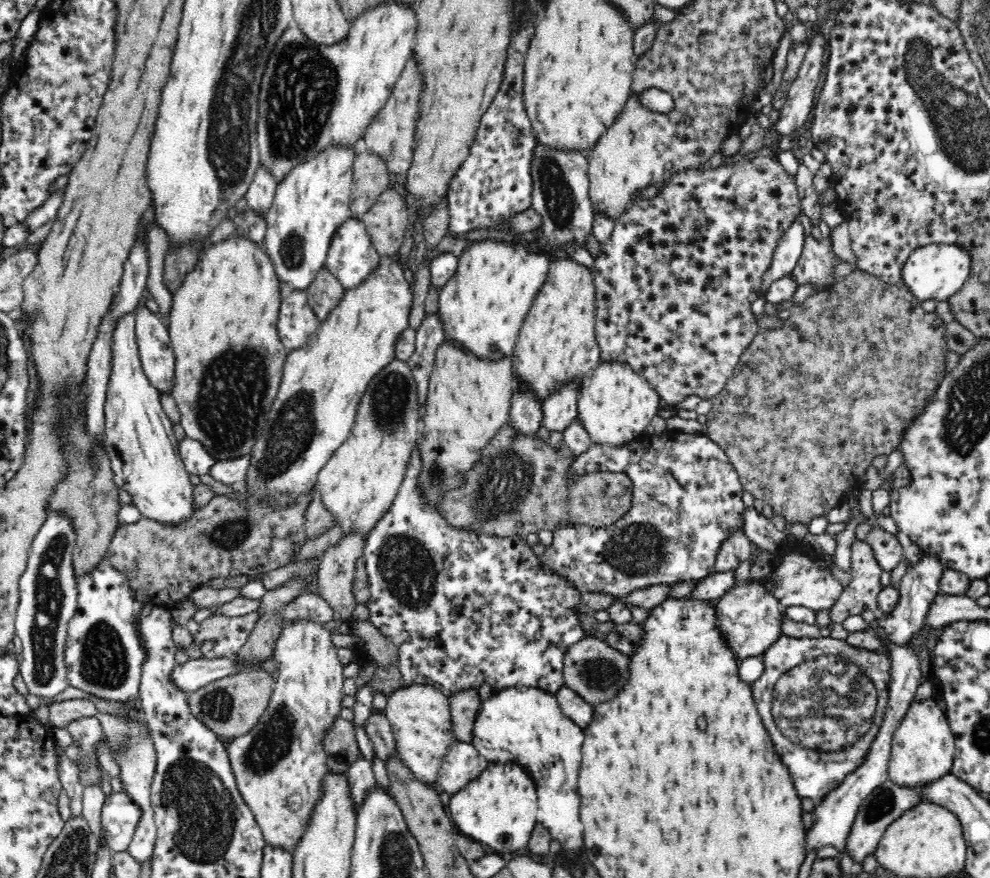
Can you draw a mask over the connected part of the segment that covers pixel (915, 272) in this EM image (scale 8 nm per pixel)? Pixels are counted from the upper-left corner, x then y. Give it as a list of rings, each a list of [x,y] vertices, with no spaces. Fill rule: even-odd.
[[[957,242],[934,243],[910,253],[901,272],[901,284],[918,300],[948,300],[962,288],[971,271],[970,253]]]

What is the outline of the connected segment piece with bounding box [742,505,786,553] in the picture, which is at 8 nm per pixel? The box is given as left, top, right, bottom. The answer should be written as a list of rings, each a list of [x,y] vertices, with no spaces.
[[[754,505],[747,506],[742,512],[743,531],[760,551],[776,553],[777,548],[786,539],[784,532],[776,529],[771,519]]]

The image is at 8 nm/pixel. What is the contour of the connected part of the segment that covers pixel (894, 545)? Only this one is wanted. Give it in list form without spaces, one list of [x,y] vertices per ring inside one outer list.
[[[876,527],[867,534],[867,541],[872,546],[876,561],[884,570],[892,570],[902,558],[903,549],[896,535]]]

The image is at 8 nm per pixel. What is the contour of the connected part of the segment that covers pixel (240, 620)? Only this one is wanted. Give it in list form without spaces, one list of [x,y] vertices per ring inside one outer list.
[[[258,611],[251,612],[244,616],[224,616],[223,614],[212,614],[206,617],[199,624],[199,629],[194,634],[193,642],[200,647],[203,656],[206,658],[222,658],[224,656],[236,655],[248,640],[251,630],[258,620]]]

